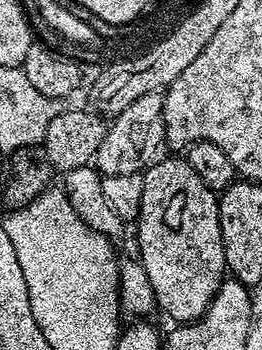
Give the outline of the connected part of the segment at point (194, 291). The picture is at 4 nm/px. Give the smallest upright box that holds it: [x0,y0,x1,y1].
[137,158,227,322]

